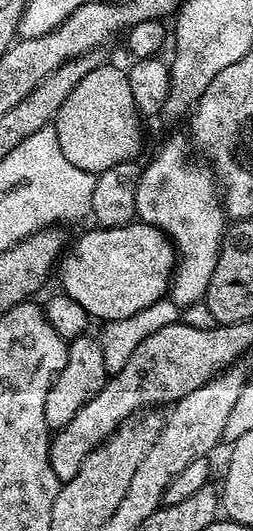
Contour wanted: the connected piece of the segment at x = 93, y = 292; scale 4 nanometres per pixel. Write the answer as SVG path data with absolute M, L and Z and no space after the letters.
M134 220L127 226L92 229L79 235L73 247L71 242L59 259L60 289L80 304L90 319L98 318L101 324L127 320L168 295L178 257L173 241L158 226Z

